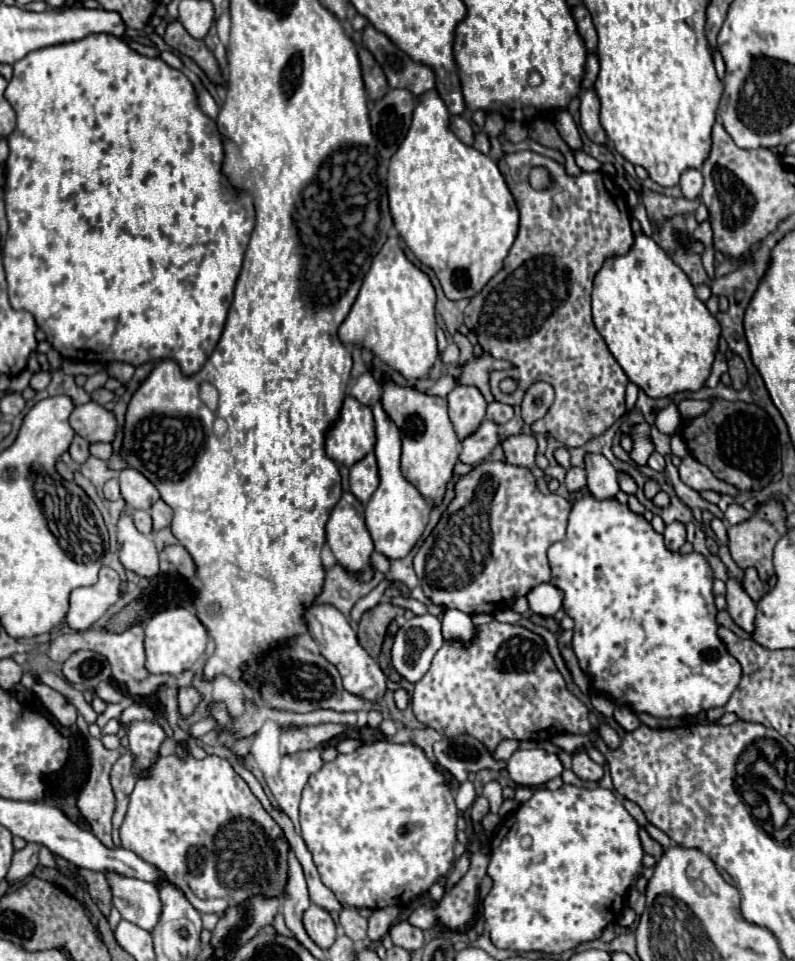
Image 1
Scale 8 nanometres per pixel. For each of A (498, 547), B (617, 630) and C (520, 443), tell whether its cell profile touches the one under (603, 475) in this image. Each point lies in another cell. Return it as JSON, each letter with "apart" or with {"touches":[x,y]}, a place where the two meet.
{"A":"apart","B":{"touches":[597,498]},"C":"apart"}

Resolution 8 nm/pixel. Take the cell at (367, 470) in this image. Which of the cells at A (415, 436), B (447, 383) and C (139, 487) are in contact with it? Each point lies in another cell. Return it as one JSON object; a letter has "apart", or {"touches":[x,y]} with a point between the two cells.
{"A":"apart","B":"apart","C":"apart"}

